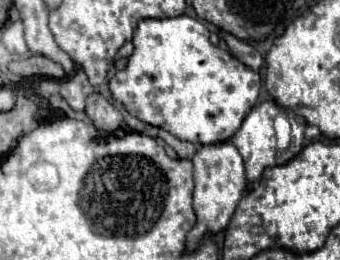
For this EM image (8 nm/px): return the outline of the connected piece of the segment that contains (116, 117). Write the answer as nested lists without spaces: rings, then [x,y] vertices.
[[[96,92],[90,94],[86,100],[86,116],[92,120],[98,132],[104,132],[104,136],[112,134],[122,126],[122,112]]]

